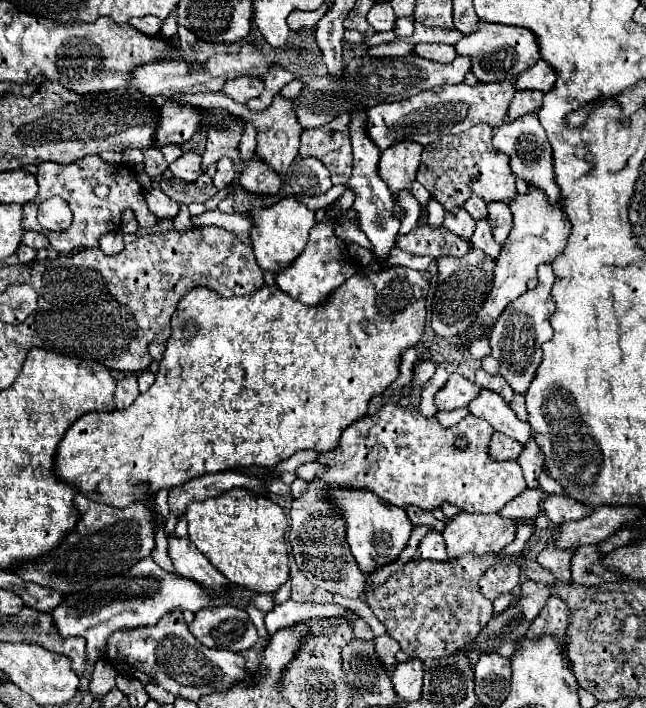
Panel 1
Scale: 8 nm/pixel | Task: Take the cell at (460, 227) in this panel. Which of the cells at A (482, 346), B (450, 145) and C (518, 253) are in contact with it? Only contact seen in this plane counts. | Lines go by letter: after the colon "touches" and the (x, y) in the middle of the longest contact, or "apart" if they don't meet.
A: apart
B: touches (454, 209)
C: apart

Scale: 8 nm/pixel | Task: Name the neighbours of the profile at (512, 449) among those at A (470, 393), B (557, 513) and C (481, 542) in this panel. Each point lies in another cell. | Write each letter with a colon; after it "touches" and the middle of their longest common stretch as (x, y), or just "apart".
A: apart
B: apart
C: apart

